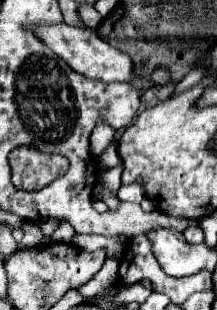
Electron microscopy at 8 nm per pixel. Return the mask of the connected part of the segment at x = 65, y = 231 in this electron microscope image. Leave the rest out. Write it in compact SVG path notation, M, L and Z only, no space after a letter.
M61 223L61 225L59 225L59 229L53 233L53 241L59 241L59 243L69 243L69 241L73 239L73 235L75 235L73 227L71 227L69 223Z

